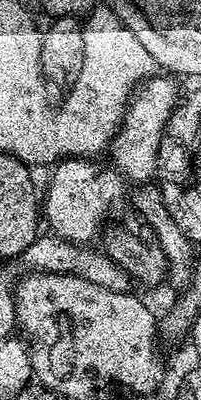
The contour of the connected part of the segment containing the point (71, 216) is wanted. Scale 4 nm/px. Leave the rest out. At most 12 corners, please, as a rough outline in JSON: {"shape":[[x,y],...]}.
{"shape":[[62,159],[43,192],[48,231],[98,239],[121,192],[116,170]]}

